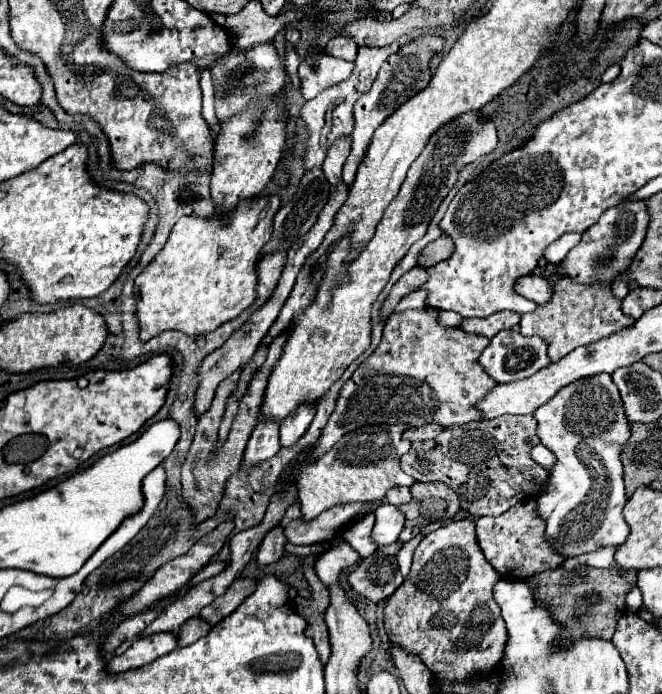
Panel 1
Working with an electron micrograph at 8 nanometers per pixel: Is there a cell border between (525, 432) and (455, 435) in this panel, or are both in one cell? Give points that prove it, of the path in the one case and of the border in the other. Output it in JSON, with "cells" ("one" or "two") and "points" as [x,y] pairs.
{"cells":"one","points":[[516,436],[505,445]]}

